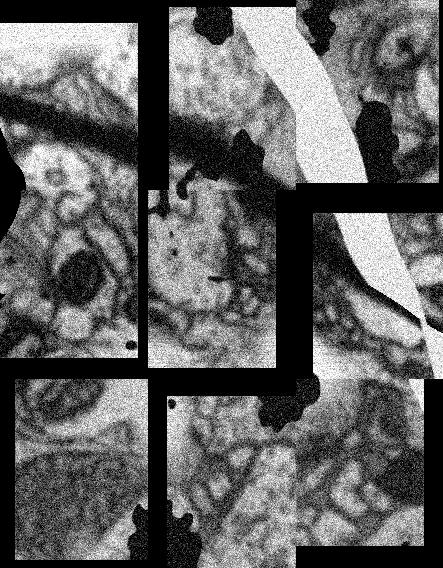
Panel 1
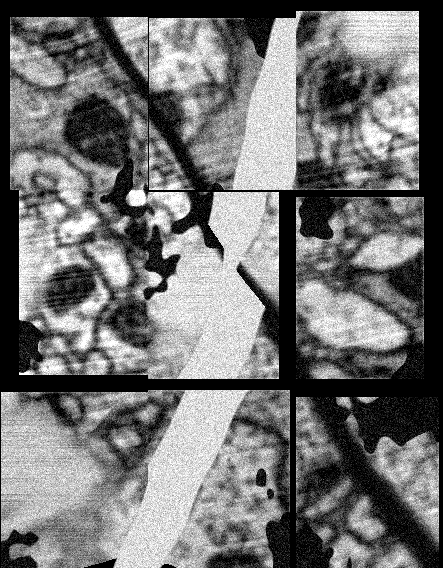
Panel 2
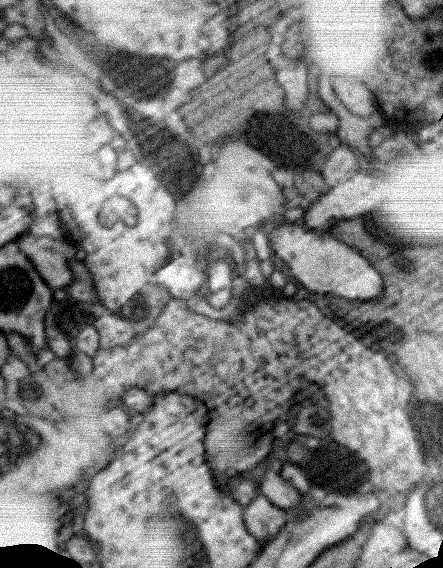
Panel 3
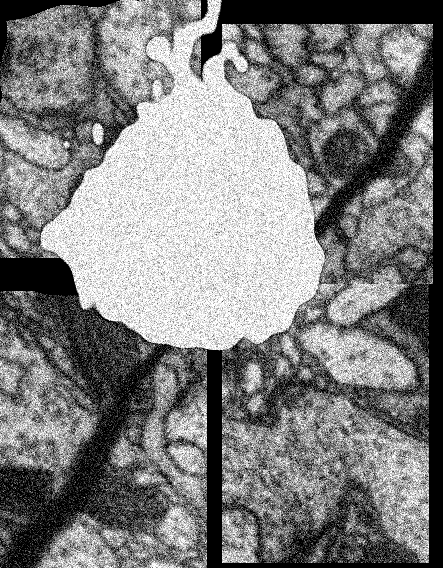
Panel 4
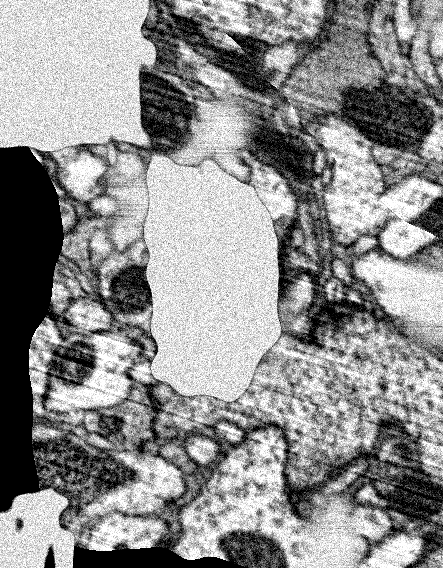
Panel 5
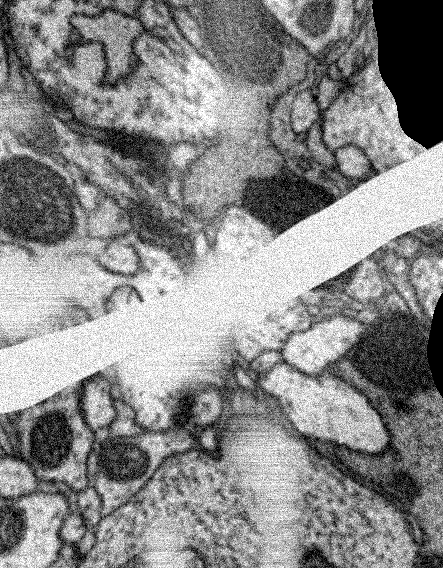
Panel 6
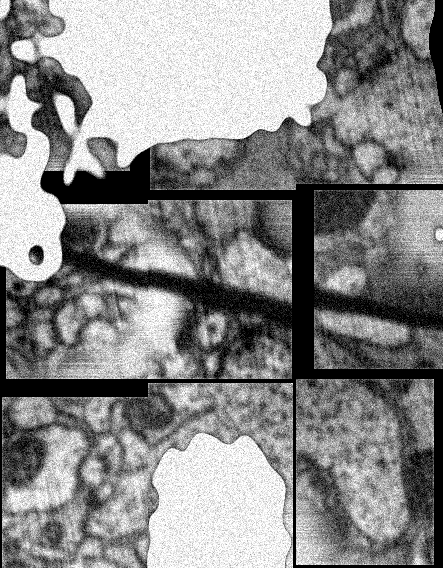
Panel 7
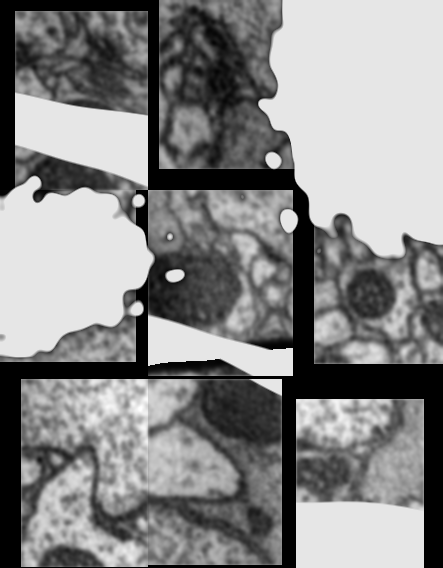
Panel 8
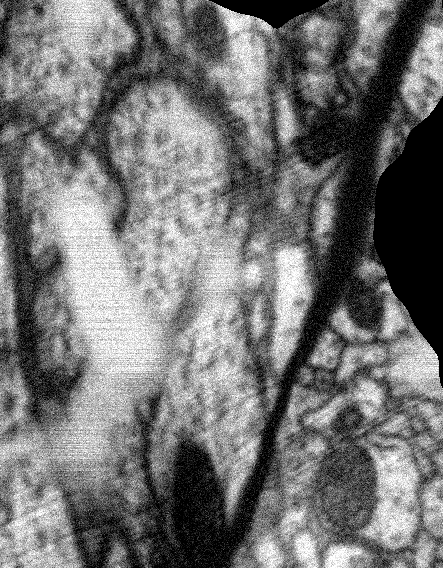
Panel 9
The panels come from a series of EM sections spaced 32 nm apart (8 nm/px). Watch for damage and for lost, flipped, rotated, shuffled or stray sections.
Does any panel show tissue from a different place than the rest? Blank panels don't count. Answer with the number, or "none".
9

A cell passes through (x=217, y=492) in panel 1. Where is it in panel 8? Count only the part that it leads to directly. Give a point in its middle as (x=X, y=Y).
(x=25, y=471)

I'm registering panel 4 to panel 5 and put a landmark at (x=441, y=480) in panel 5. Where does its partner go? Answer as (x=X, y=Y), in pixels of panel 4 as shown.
(x=409, y=548)

